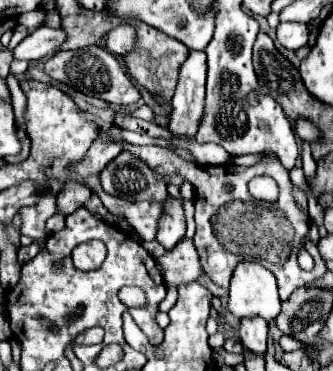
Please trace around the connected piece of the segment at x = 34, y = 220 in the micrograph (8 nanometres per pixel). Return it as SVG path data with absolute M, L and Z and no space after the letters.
M47 197L41 205L35 207L21 207L19 217L21 217L21 233L31 237L33 241L43 241L45 239L45 221L53 215L55 203L51 197Z

